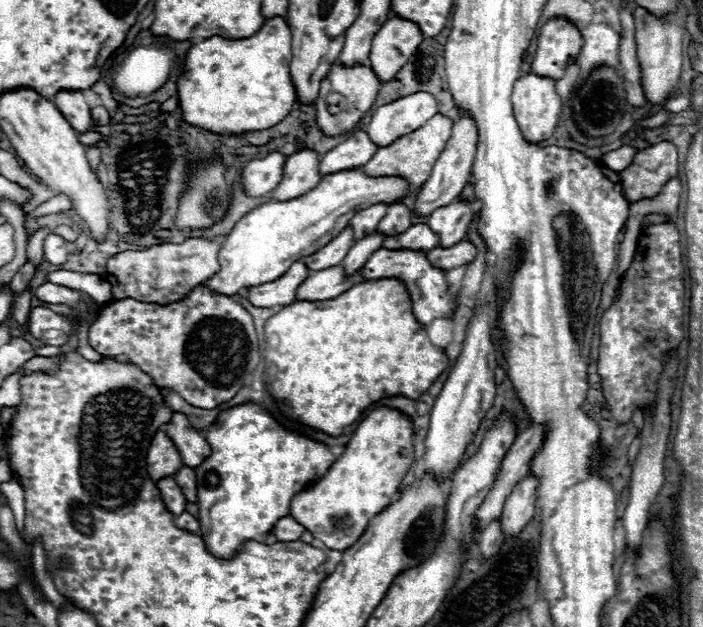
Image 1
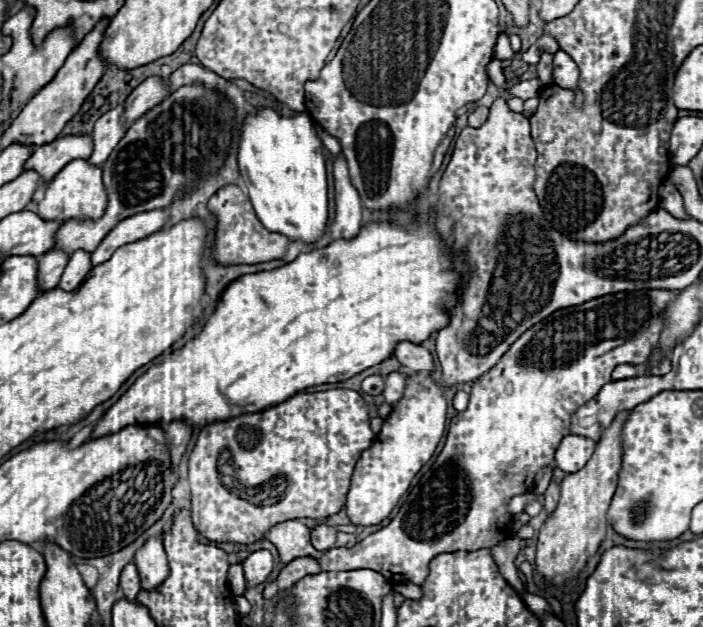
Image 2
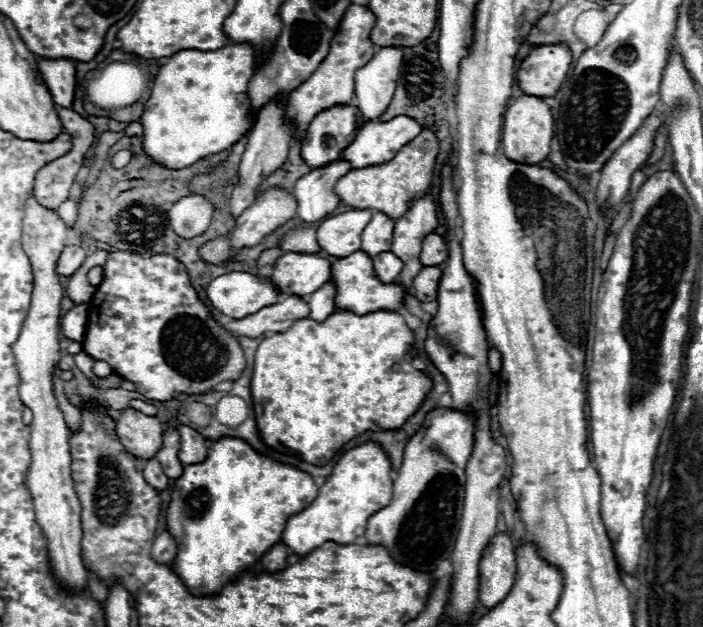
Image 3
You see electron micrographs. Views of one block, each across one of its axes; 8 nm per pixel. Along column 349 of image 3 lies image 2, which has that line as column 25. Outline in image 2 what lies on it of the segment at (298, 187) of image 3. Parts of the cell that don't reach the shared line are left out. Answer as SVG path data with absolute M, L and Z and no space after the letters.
M58 136L54 142L38 146L34 154L26 160L24 170L34 170L40 174L38 188L44 188L66 162L74 158L88 158L92 154L92 138L90 136Z

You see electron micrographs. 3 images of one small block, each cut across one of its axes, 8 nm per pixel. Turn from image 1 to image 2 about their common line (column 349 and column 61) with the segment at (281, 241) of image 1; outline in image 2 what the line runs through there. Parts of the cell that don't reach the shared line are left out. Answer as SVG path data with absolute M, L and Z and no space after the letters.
M72 160L66 164L50 182L46 188L44 200L38 204L38 214L46 220L94 220L100 218L106 210L106 192L102 184L102 170L98 166L88 164L88 160Z

